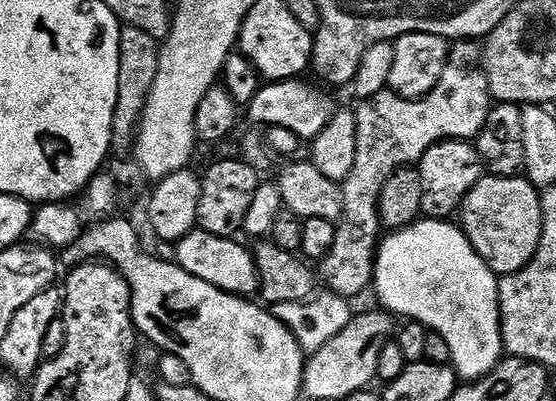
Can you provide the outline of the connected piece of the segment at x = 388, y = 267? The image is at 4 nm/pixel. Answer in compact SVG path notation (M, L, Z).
M422 217L402 231L382 238L377 248L371 287L374 292L377 290L377 299L386 312L406 315L406 320L420 323L432 334L434 331L449 346L448 362L457 372L458 380L480 381L503 359L498 282L498 276L485 264L483 257L475 253L471 241L456 222Z

